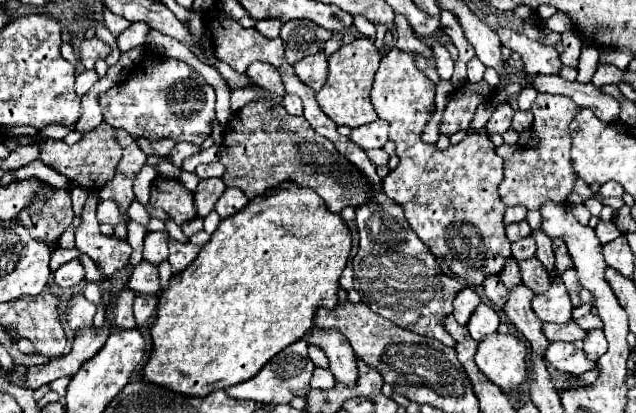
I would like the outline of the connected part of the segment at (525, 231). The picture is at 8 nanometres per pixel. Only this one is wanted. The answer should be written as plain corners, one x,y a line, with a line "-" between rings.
523,220
523,222
517,222
517,224
509,224
509,226
505,228
505,234
507,234
507,238
509,238
511,242
517,242
517,240
521,240
521,238
527,238
527,236
531,234
531,228
529,228
527,220

